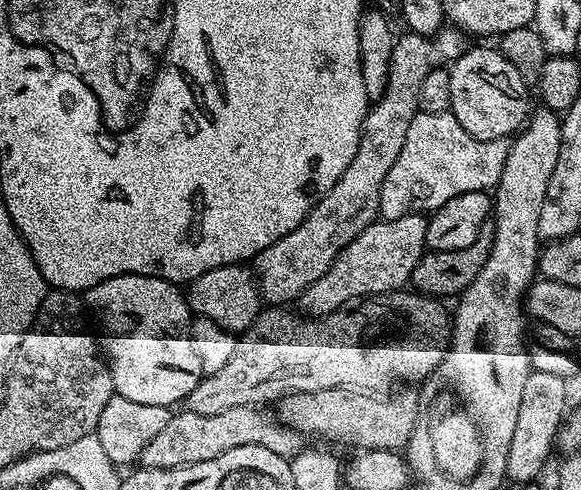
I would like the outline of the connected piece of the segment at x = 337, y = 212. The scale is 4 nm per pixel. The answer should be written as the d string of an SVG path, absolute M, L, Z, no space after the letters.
M453 26L442 27L435 36L421 36L411 31L405 35L399 35L394 41L386 93L373 101L367 111L356 158L348 162L348 170L340 174L332 190L323 194L318 205L307 214L304 222L300 222L300 226L296 226L296 230L284 234L280 242L272 242L272 246L254 257L252 271L258 281L261 299L267 305L293 305L302 292L316 282L316 278L330 269L348 242L379 219L382 183L388 170L392 170L392 162L400 158L404 138L408 138L408 126L412 126L412 118L420 111L418 95L424 78L447 62L459 60L468 47L467 33Z

